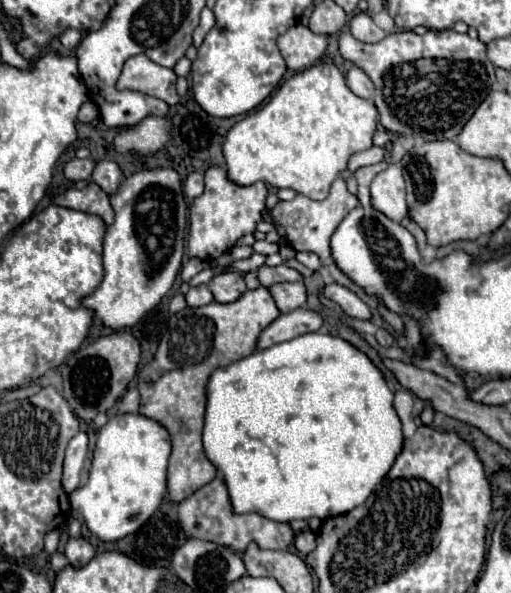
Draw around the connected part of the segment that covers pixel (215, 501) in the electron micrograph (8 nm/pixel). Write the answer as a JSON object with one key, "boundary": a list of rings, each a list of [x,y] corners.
{"boundary":[[[216,477],[214,481],[198,489],[194,495],[184,499],[178,505],[178,519],[186,537],[198,537],[204,541],[212,541],[216,545],[226,545],[234,549],[234,553],[238,555],[242,555],[252,541],[260,549],[286,549],[294,541],[294,531],[290,529],[288,523],[276,523],[258,513],[246,513],[246,515],[232,513],[230,497],[220,477]]]}

